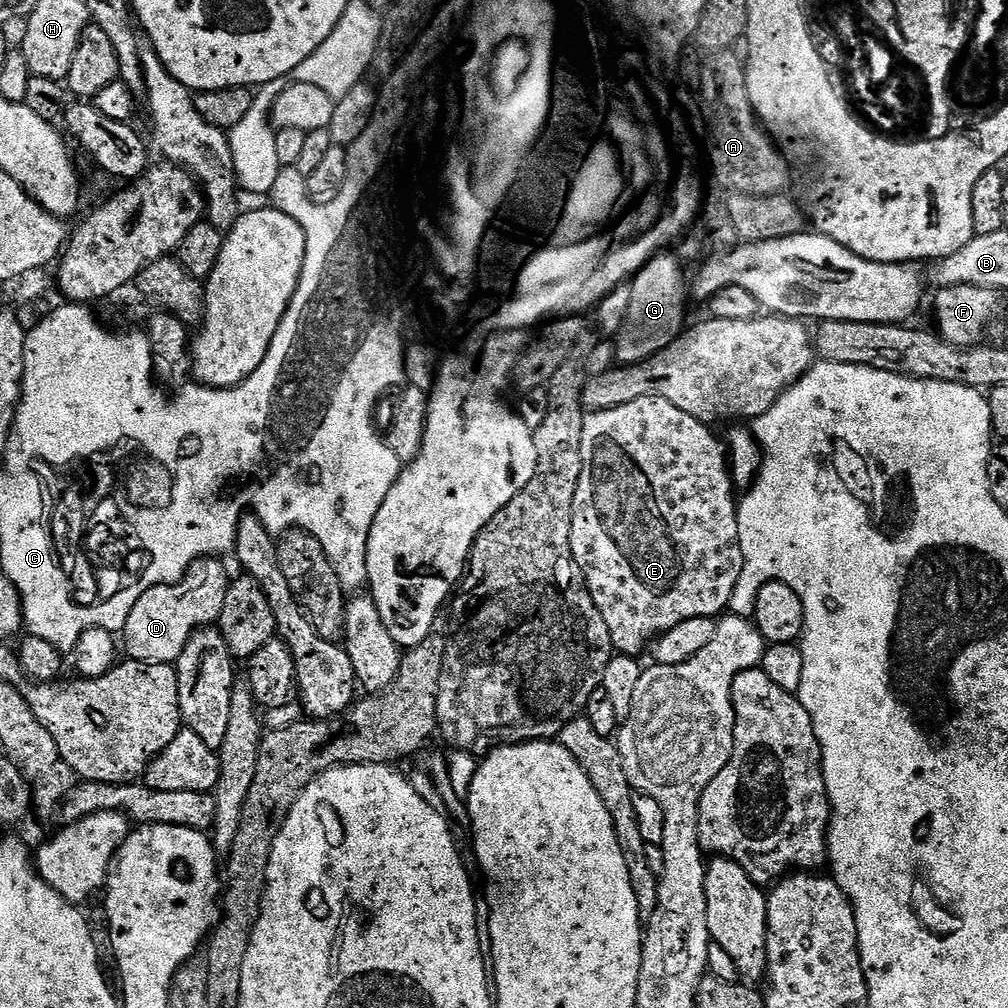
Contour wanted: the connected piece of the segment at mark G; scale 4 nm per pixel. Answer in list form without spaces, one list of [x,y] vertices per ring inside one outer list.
[[[653,254],[635,275],[631,277],[628,290],[628,306],[624,314],[624,323],[614,336],[614,356],[620,364],[641,364],[646,358],[658,354],[670,342],[674,342],[685,327],[684,292],[686,296],[686,280],[680,277],[680,264],[672,256]]]

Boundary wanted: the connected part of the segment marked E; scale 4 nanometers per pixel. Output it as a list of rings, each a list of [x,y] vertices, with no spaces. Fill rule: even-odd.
[[[642,398],[638,402],[620,406],[614,410],[588,412],[585,415],[582,430],[582,466],[584,469],[582,478],[578,482],[578,494],[574,494],[570,546],[574,550],[574,558],[582,570],[584,580],[588,583],[588,589],[594,598],[594,606],[598,606],[610,630],[612,647],[617,653],[639,657],[640,651],[648,643],[651,645],[665,632],[674,630],[676,626],[690,618],[719,617],[725,611],[723,608],[731,602],[740,580],[742,584],[745,579],[746,563],[742,558],[739,534],[738,492],[732,483],[725,445],[721,441],[719,444],[712,432],[715,431],[709,425],[698,422],[698,418],[690,418],[690,414],[678,410],[678,406],[670,406],[670,402],[662,398]]]

